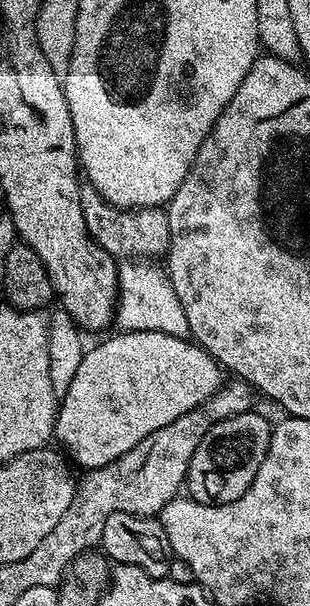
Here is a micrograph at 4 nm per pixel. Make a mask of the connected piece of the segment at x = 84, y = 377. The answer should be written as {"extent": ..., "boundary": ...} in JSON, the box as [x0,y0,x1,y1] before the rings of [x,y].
{"extent":[53,331,223,470],"boundary":[[[118,331],[116,335],[76,361],[71,386],[57,406],[53,435],[64,455],[81,470],[115,462],[147,434],[171,426],[175,418],[212,400],[223,383],[217,359],[192,339],[158,332]]]}

